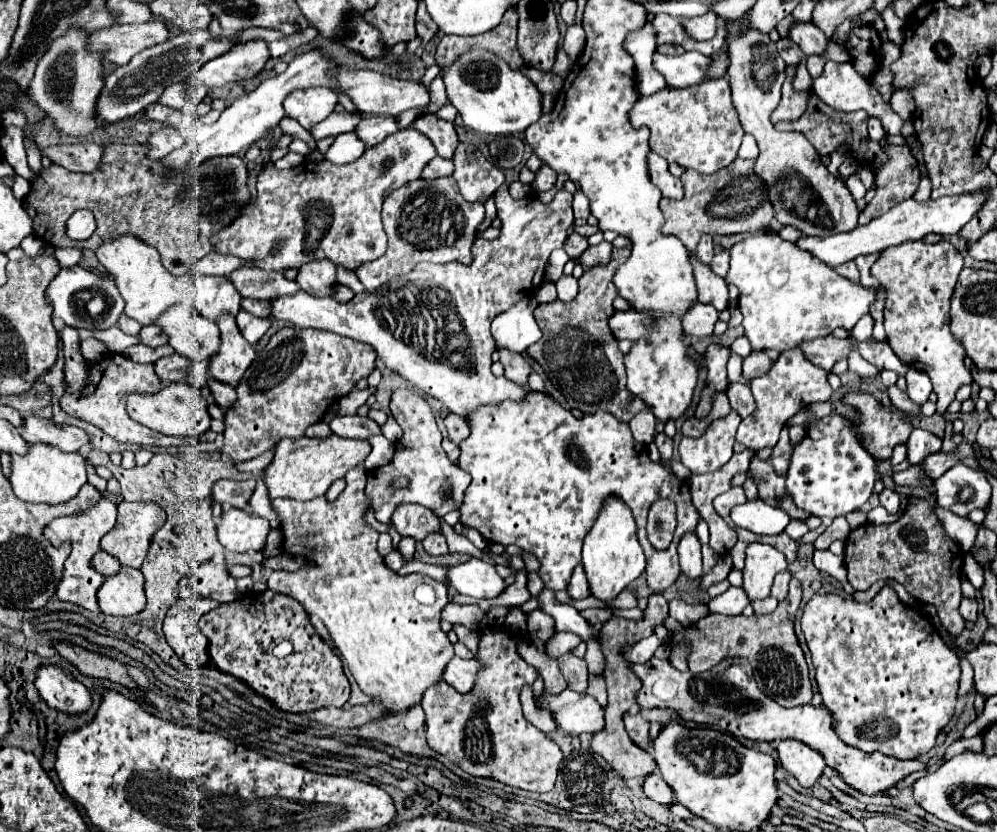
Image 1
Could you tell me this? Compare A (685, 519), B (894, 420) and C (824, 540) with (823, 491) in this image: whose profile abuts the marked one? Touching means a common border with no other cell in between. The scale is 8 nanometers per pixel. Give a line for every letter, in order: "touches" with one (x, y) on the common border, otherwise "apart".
A: apart
B: touches (863, 444)
C: touches (834, 517)

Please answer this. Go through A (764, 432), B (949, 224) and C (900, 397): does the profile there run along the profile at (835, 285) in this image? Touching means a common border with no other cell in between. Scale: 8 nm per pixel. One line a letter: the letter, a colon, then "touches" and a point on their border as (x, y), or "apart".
A: touches (790, 348)
B: touches (814, 255)
C: apart

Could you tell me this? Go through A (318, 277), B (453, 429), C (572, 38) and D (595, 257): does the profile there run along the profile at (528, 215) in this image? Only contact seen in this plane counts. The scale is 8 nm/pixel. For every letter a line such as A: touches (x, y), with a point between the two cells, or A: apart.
A: touches (314, 295)
B: touches (456, 413)
C: apart
D: apart

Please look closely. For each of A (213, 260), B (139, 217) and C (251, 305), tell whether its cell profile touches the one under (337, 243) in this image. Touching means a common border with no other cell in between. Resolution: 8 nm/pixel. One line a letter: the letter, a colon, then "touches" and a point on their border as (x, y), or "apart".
A: touches (233, 254)
B: touches (227, 226)
C: apart

